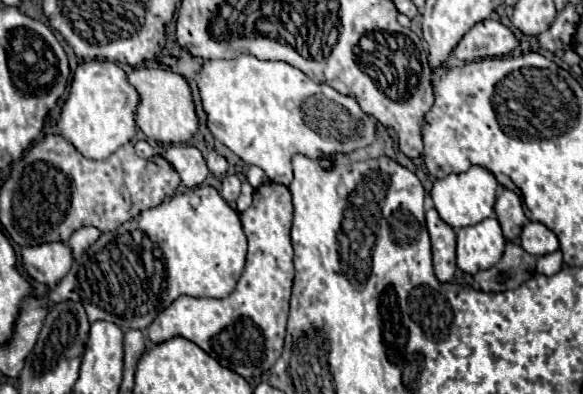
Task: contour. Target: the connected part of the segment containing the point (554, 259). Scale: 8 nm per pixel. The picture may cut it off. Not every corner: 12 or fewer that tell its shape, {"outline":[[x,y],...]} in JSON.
{"outline":[[561,251],[537,259],[537,273],[555,275],[563,267]]}

